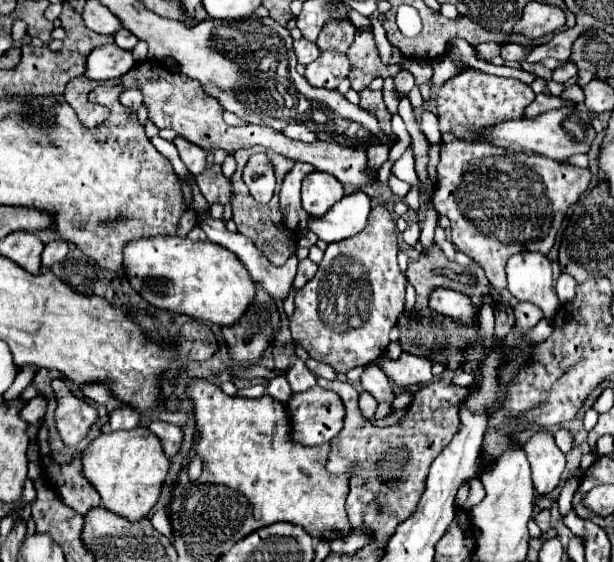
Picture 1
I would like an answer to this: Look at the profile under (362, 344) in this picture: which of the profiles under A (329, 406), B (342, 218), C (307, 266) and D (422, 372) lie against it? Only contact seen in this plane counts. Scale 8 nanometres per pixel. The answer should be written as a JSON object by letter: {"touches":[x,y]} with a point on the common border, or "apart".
{"A":"apart","B":{"touches":[357,233]},"C":{"touches":[310,278]},"D":{"touches":[379,358]}}

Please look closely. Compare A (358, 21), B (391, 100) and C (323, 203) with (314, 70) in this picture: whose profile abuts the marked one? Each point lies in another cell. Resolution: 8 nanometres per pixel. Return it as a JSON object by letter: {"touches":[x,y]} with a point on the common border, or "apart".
{"A":"apart","B":"apart","C":"apart"}

